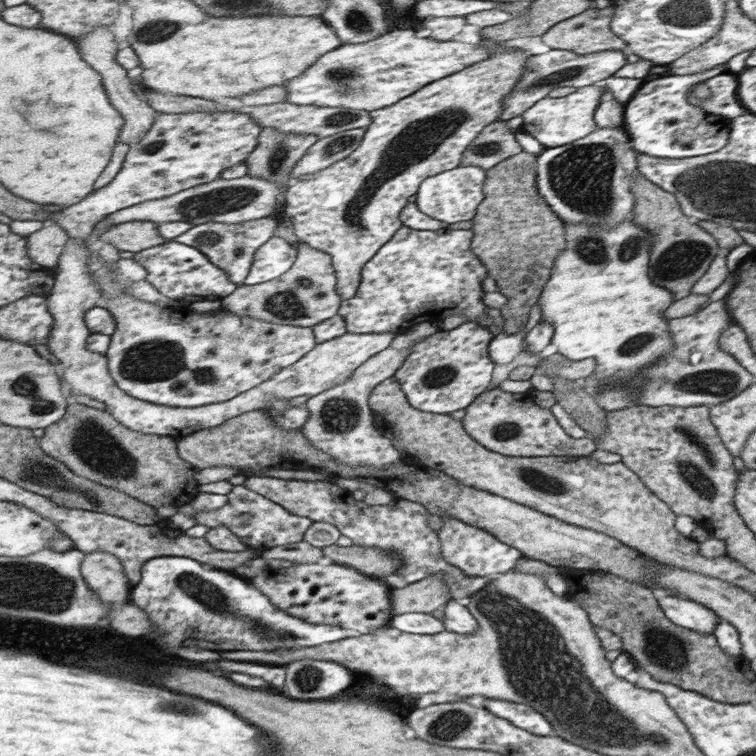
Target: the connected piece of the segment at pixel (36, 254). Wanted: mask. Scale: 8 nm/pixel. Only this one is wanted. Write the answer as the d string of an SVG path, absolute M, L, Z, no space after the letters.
M48 223L37 235L29 237L29 256L51 270L61 264L70 234L57 224Z

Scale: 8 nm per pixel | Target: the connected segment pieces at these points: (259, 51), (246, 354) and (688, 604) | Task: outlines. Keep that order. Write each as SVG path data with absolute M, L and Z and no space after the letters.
M262 16L262 18L212 18L202 24L190 24L162 42L134 44L142 60L143 73L138 85L156 92L196 98L239 98L270 86L282 86L302 76L327 52L342 45L340 38L321 16Z
M99 245L86 248L90 250L90 271L96 276L96 281L100 282L104 292L102 306L106 306L118 320L118 329L111 336L112 341L107 352L110 370L120 388L140 400L182 408L226 402L272 380L284 368L304 359L319 343L314 327L276 324L228 310L210 314L198 313L188 306L182 310L172 309L138 299L130 293L130 288L140 281L147 280L149 270L144 265L135 259L124 258L115 266L109 266L109 261L101 255Z
M672 594L659 595L659 601L664 613L674 624L689 628L698 633L714 634L721 618L713 609L706 608L697 601L684 599Z

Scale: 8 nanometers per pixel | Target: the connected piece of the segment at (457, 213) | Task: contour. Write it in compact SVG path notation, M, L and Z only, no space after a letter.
M477 166L456 167L449 171L430 176L421 183L421 191L415 197L416 207L431 218L454 224L454 222L464 222L476 218L476 208L484 200L482 194L484 182L484 169Z

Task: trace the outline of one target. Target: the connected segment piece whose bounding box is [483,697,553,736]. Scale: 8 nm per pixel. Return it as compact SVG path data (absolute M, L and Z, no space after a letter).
M484 697L483 708L535 735L549 736L550 732L553 732L552 724L544 718L544 715L526 704Z

